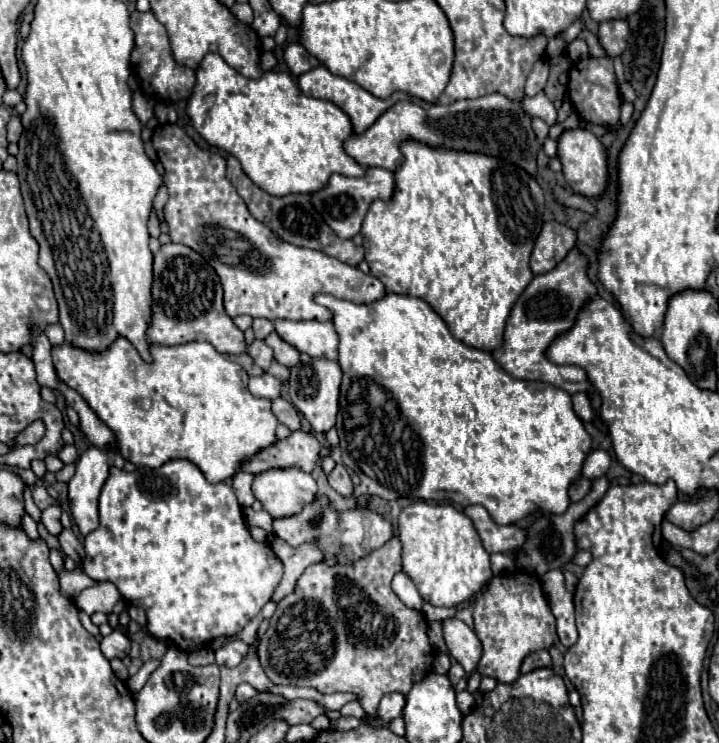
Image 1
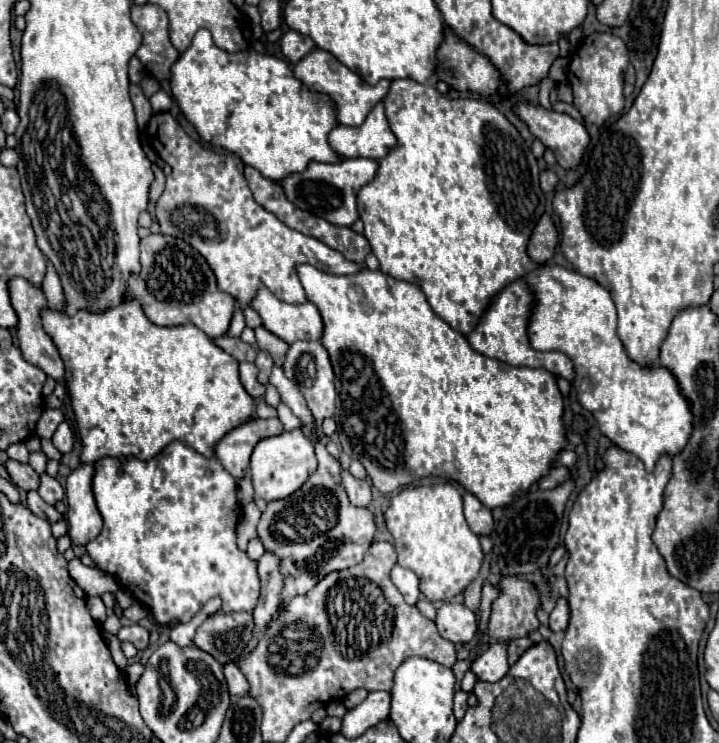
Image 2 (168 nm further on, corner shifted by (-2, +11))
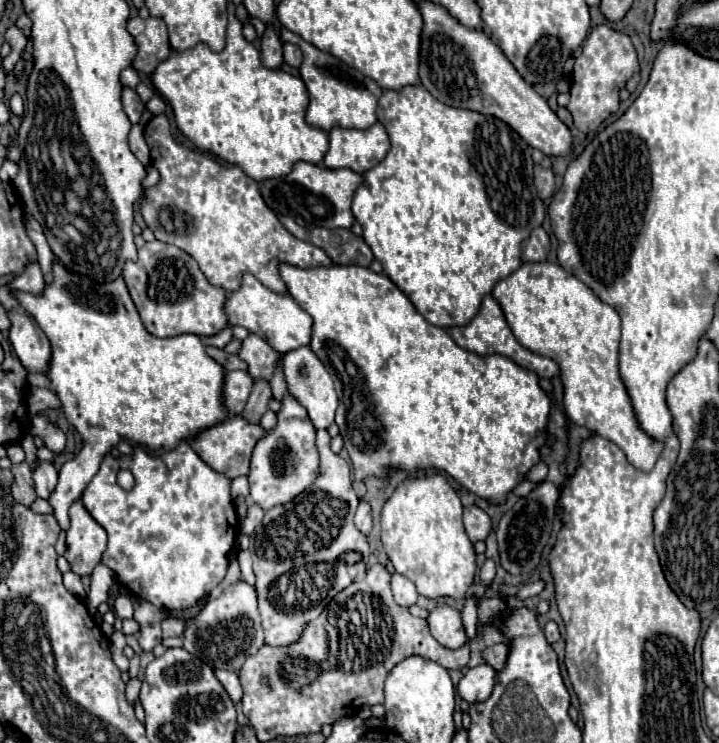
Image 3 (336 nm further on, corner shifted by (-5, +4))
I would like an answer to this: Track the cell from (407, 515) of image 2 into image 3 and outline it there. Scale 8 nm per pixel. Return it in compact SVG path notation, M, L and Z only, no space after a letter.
M443 475L425 479L407 479L387 499L381 513L381 541L397 573L411 579L417 585L417 593L427 599L465 599L477 573L477 553L463 527L463 505Z

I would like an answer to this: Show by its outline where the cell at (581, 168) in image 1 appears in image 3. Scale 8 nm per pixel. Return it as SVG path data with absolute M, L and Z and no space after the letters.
M421 1L419 11L423 15L423 37L421 37L421 65L419 77L423 87L437 97L441 103L477 113L493 115L513 127L525 143L543 151L547 157L567 157L573 153L573 135L569 127L549 109L547 101L533 91L503 51L483 31L467 29L457 23L447 9Z

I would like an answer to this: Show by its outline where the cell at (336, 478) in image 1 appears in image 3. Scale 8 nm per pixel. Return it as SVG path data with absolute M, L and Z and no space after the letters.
M365 499L359 501L357 513L355 513L355 525L359 531L369 535L369 531L371 531L371 505Z

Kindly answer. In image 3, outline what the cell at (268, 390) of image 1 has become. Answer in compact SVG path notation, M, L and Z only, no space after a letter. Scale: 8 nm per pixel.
M227 371L223 387L223 399L227 411L233 415L241 415L251 389L253 389L253 379L249 379L247 371Z

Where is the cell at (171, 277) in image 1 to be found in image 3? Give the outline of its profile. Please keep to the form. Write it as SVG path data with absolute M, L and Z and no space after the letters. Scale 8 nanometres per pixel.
M157 239L145 243L139 249L139 259L135 263L125 263L123 279L145 329L155 337L175 337L181 333L211 337L229 325L225 319L227 291L211 285L201 273L197 261L175 245Z

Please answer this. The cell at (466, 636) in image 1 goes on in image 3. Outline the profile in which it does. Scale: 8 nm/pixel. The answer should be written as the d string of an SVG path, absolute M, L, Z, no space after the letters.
M437 605L427 617L431 635L449 649L459 649L467 643L467 633L461 621L461 611L449 605Z

